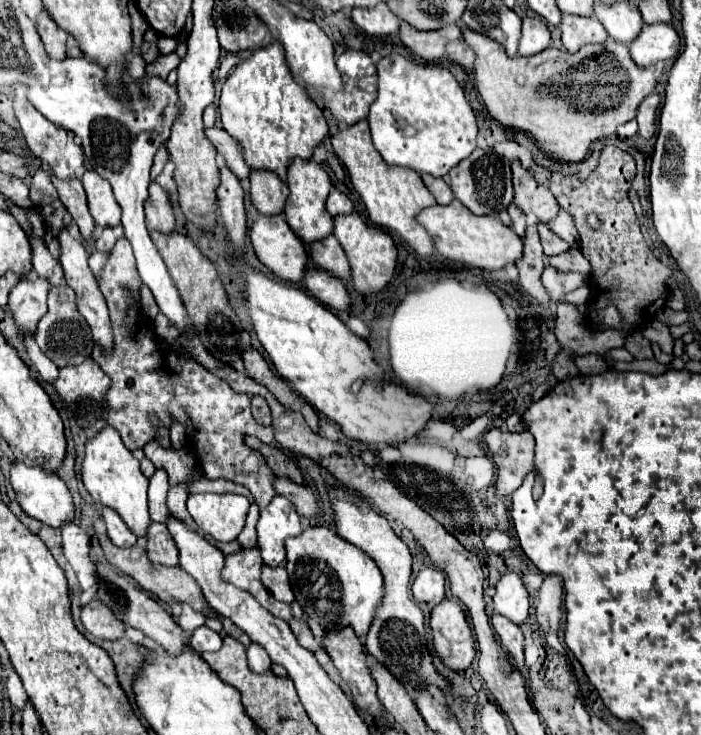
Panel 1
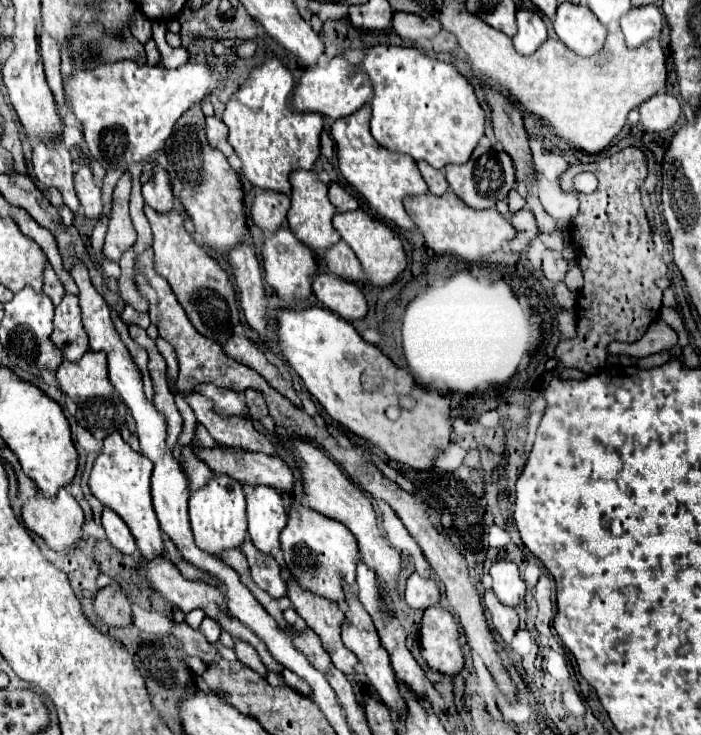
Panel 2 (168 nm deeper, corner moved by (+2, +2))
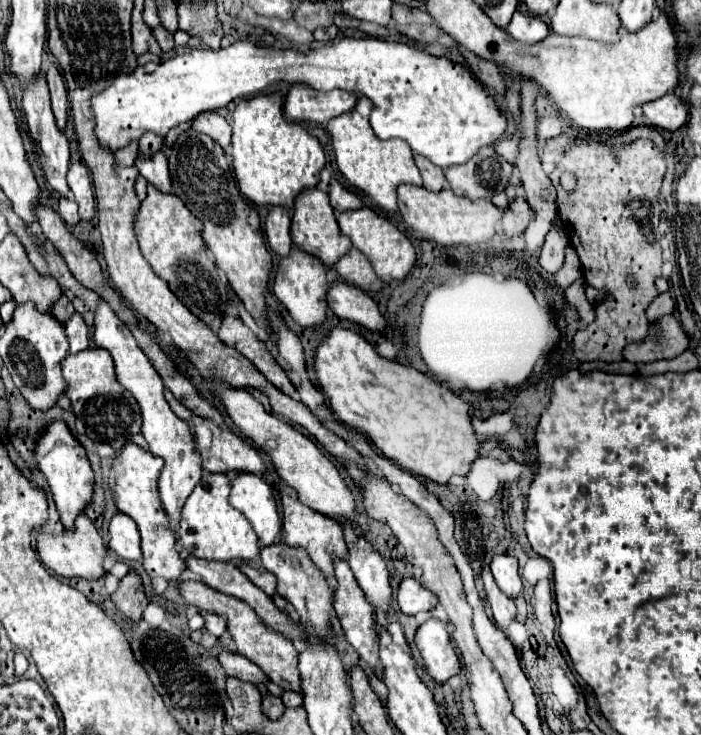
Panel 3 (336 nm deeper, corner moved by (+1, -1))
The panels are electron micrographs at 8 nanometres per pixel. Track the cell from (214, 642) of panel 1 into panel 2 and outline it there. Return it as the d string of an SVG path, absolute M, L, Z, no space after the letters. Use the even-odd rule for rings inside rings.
M204 618L202 620L202 624L200 624L200 632L206 636L206 640L208 642L216 642L218 638L220 638L220 632L222 632L222 628L212 620L212 618Z

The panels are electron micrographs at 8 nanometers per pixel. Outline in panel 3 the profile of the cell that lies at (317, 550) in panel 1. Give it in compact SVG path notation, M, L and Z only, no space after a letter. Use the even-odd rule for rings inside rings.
M279 485L279 493L281 493L281 505L283 505L283 541L291 547L303 547L313 559L313 563L323 571L323 575L329 581L333 581L335 577L333 577L331 553L337 553L337 557L341 559L347 555L347 545L343 539L341 525L331 517L325 517L323 513L317 513L315 509L301 505L301 501L297 499L297 491L293 487Z

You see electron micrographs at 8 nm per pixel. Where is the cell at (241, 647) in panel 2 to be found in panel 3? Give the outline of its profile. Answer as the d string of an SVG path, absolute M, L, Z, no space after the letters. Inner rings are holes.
M267 695L265 699L263 699L263 713L269 717L269 719L279 719L281 715L283 715L283 711L285 711L285 705L283 705L283 701L279 699L279 697L273 697L273 695Z

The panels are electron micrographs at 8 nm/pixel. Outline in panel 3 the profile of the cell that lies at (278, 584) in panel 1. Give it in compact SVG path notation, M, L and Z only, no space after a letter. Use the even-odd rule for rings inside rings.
M247 563L241 565L239 569L241 569L243 575L249 577L249 581L251 581L255 587L259 587L259 589L261 589L263 593L267 593L269 597L275 593L277 581L275 581L275 575L269 573L267 569L263 569L263 567L261 567L261 569L255 569L255 567L249 567Z

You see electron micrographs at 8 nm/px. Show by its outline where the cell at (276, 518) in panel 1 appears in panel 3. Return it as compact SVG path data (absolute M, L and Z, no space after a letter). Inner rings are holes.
M235 473L229 503L253 525L261 545L273 545L281 533L281 519L271 487L253 473Z

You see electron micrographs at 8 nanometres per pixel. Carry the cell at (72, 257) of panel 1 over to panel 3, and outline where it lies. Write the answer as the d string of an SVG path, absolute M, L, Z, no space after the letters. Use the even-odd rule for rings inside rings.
M101 301L95 311L95 341L99 347L103 347L111 353L111 357L115 361L115 373L117 373L119 383L127 391L131 391L133 397L137 397L137 403L139 403L141 415L143 415L141 433L149 443L149 451L153 455L165 459L165 467L159 477L159 493L161 493L163 507L171 519L171 525L173 525L173 529L177 529L181 507L203 475L201 457L197 457L195 449L193 449L193 433L189 433L189 425L185 425L185 421L181 421L171 411L169 403L163 397L161 377L157 377L157 371L153 369L153 365L149 363L149 359L145 359L143 351L137 347L133 333L121 323L121 319L111 311L111 307L105 301Z

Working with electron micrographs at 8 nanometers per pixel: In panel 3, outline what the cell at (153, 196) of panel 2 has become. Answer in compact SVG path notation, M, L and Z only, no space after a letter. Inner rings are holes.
M159 151L149 159L137 157L135 167L139 169L139 173L151 183L155 185L159 191L169 193L171 189L171 177L169 177L169 169L167 169L167 157Z

